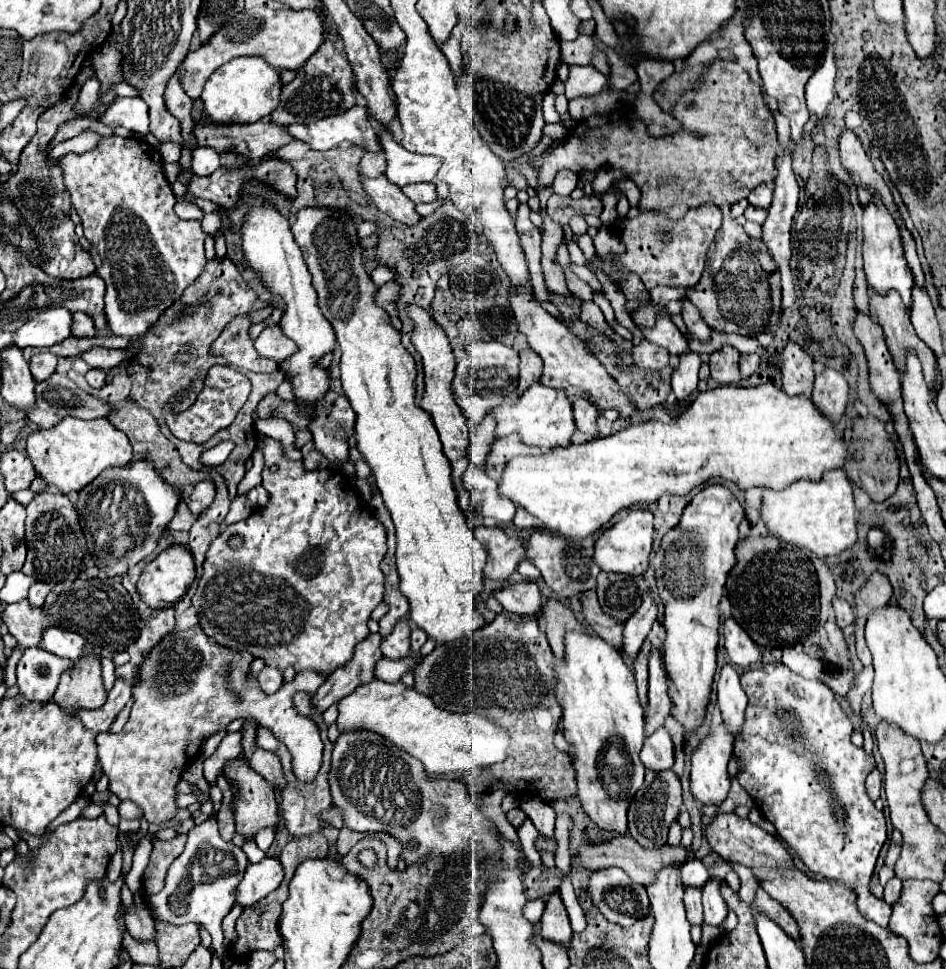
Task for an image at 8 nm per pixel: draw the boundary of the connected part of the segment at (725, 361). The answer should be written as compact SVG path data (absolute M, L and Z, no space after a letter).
M730 345L714 351L710 355L710 361L708 361L710 369L712 369L710 377L722 385L736 385L740 381L738 357L740 357L740 353Z

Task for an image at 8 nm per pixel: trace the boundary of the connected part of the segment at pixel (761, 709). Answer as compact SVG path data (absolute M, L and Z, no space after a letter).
M782 663L746 671L740 677L740 683L748 695L748 707L742 727L742 741L736 745L736 753L746 765L746 769L738 775L738 783L748 791L764 817L776 827L776 835L798 853L812 873L826 879L838 877L844 885L856 891L860 913L866 919L888 927L892 907L868 891L878 853L886 841L884 813L874 807L864 789L864 779L876 767L876 763L874 757L862 747L852 745L850 735L854 727L836 701L834 691L822 681L808 681L792 673Z

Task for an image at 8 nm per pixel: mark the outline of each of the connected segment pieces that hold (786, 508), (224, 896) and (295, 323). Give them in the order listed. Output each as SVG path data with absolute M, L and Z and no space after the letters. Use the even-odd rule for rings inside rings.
M842 469L826 471L820 481L800 479L782 491L764 489L762 519L772 535L782 541L800 545L820 557L838 555L856 543L856 507L852 483Z
M206 819L202 825L196 825L188 833L188 843L184 853L170 865L166 875L166 887L152 895L150 899L144 899L138 891L134 895L136 905L146 907L154 917L158 915L160 921L172 923L172 925L184 925L188 921L202 923L206 931L212 935L212 945L218 953L224 953L224 935L222 935L222 919L230 913L234 905L234 889L240 883L244 871L246 871L248 859L244 851L232 843L226 843L218 835L218 823L216 819ZM206 855L212 855L212 863ZM206 859L206 869L204 869Z
M262 205L250 211L248 221L242 227L242 247L246 253L246 259L250 267L260 275L262 283L282 301L286 303L286 311L282 315L280 327L282 331L298 345L298 353L294 353L290 359L280 363L282 371L292 371L292 385L294 385L294 397L298 401L314 403L318 397L322 397L330 387L330 377L324 367L316 365L316 361L324 353L332 353L336 345L336 335L328 319L322 315L316 291L312 287L312 275L302 259L302 251L298 243L292 237L290 221L284 219L272 205Z

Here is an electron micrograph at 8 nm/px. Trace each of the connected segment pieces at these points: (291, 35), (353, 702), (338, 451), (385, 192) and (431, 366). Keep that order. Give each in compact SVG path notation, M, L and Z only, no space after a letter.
M252 7L230 21L222 25L210 41L198 45L196 49L190 49L186 53L186 59L180 63L176 77L180 79L186 95L190 99L200 99L200 93L204 89L206 79L224 63L232 61L234 57L242 55L258 55L264 57L266 63L270 63L274 69L292 69L298 71L304 61L322 45L324 41L324 27L322 19L316 11L302 9L302 11L292 11L292 9L268 9L268 7Z
M372 679L370 683L358 685L350 695L338 701L338 721L340 733L346 731L372 731L382 735L386 741L402 747L406 753L422 761L428 773L464 773L478 767L488 767L506 759L506 749L510 745L508 733L496 723L472 715L472 713L452 713L446 711L402 681L384 683Z
M330 389L326 399L318 403L318 419L310 419L308 423L316 449L338 470L349 460L348 438L355 435L355 421L356 413L350 401Z
M360 175L360 181L374 205L394 221L414 225L420 219L420 215L414 211L414 203L398 187L394 187L394 183L386 179L386 175L380 175L376 179Z
M408 305L408 317L414 323L412 343L418 349L418 353L422 355L422 363L424 363L424 395L418 401L418 405L426 413L430 413L432 423L438 429L438 435L440 435L440 441L442 441L442 451L444 451L446 459L448 461L456 461L456 459L460 459L466 453L466 447L470 443L468 441L470 427L468 427L468 421L462 415L462 411L456 405L454 395L450 391L450 381L454 377L454 367L456 367L456 361L454 361L454 355L452 355L452 347L448 343L448 337L444 333L444 329L434 321L434 317L426 309L422 309L418 305Z

